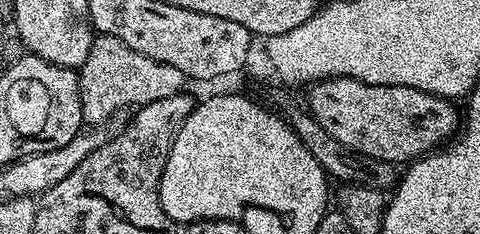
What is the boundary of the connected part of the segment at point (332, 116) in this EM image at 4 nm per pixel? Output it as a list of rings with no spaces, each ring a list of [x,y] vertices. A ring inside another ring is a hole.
[[[336,76],[333,80],[316,81],[308,92],[307,111],[313,115],[315,122],[319,122],[319,126],[323,126],[323,130],[327,130],[327,134],[331,134],[331,138],[343,142],[343,146],[351,146],[351,150],[371,154],[371,158],[379,158],[389,164],[397,164],[401,160],[412,162],[418,156],[440,149],[459,128],[459,108],[454,101],[411,86],[375,86]]]

